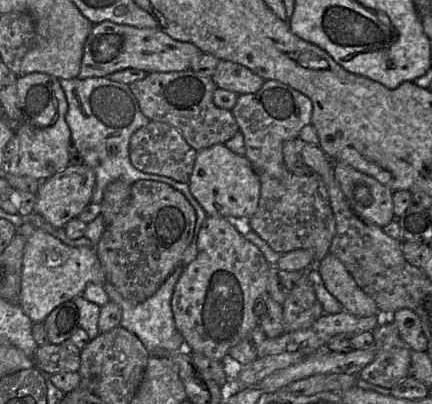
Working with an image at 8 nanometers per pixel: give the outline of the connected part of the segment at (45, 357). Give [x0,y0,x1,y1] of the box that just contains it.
[33,343,81,375]

